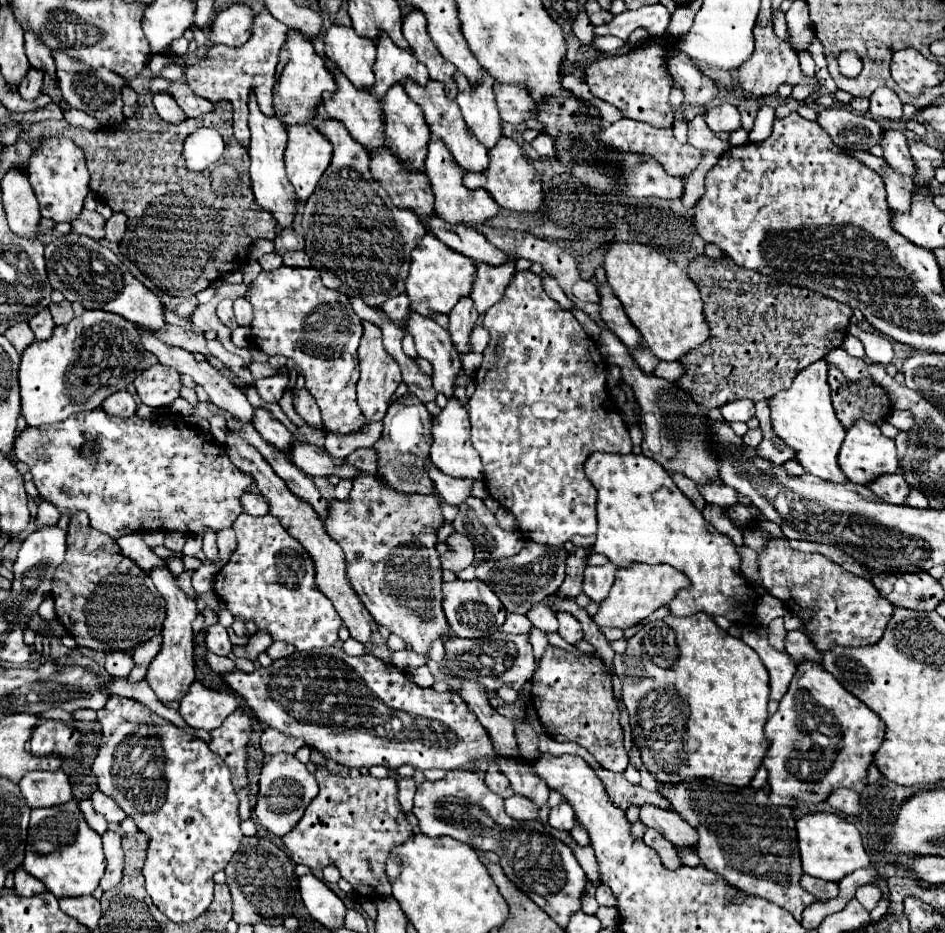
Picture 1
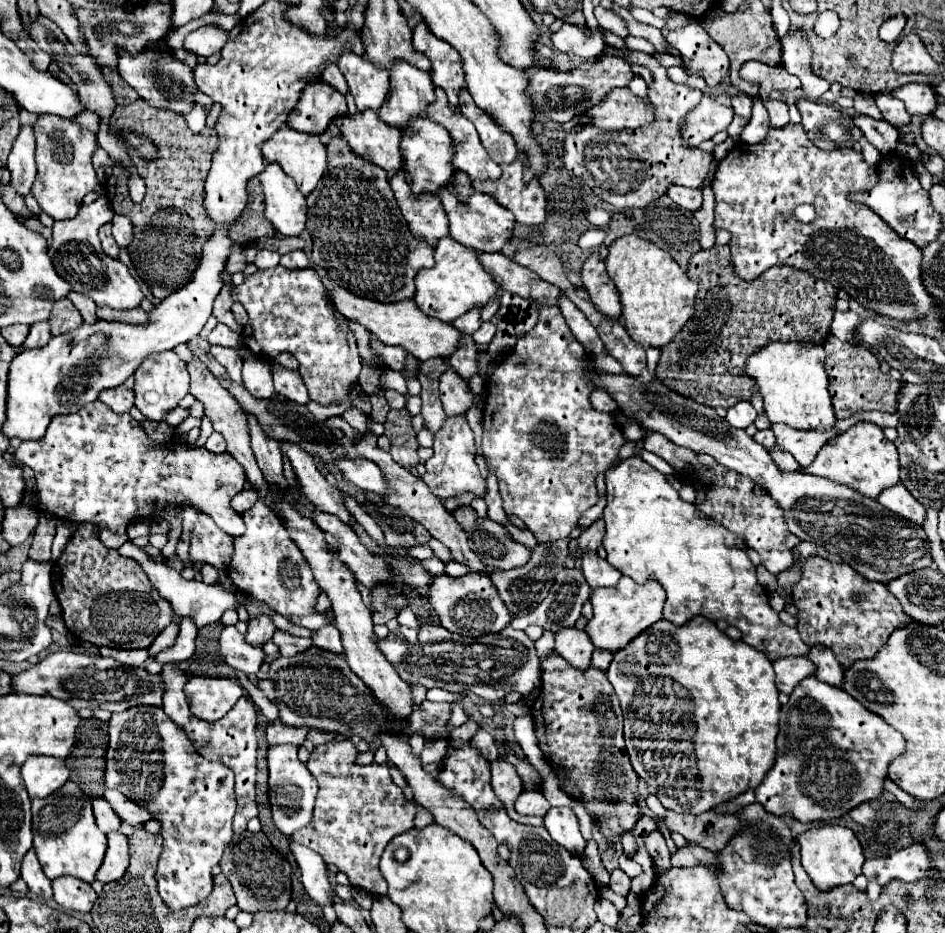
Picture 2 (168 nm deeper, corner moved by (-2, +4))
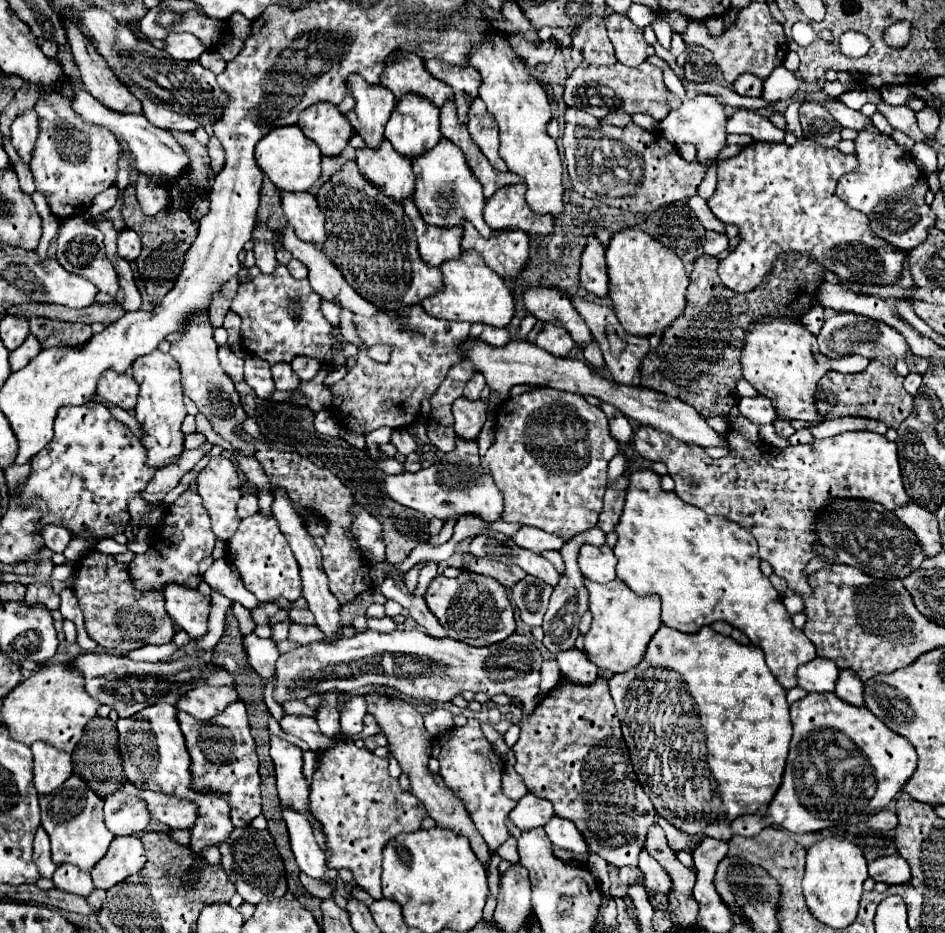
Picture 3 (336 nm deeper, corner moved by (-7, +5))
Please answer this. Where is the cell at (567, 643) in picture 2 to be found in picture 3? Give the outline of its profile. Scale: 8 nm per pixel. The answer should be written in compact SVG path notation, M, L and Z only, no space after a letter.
M578 648L558 652L556 660L560 664L560 674L572 682L592 684L598 676L598 666L594 662L590 662L588 654L584 654Z

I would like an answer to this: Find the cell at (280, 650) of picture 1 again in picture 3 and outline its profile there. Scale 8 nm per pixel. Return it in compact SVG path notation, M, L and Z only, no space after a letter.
M290 624L290 634L288 640L294 642L296 646L306 646L322 640L324 634L320 632L318 626L302 626L302 624Z

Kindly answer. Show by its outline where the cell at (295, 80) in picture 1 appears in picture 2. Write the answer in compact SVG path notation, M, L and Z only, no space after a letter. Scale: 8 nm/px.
M325 81L305 87L297 107L291 111L287 125L301 133L321 135L335 117L347 115L347 101Z

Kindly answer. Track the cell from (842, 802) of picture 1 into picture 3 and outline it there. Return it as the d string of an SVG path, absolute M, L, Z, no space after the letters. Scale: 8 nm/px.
M880 810L880 812L872 814L866 822L866 826L870 826L872 830L880 830L880 832L892 830L892 828L896 828L896 824L898 824L898 818L892 810Z

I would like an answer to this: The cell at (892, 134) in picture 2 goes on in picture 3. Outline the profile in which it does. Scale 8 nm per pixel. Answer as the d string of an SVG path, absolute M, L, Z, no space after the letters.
M828 100L824 102L824 106L828 108L828 112L832 112L832 116L844 126L844 128L854 128L854 130L864 130L868 128L868 124L872 124L872 120L868 116L864 116L860 110L852 110L846 104L842 104L840 100Z

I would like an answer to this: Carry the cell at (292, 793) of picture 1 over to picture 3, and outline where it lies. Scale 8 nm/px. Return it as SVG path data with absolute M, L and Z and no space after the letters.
M270 736L270 756L276 768L280 802L314 822L314 816L308 810L310 786L302 774L302 750L278 736Z

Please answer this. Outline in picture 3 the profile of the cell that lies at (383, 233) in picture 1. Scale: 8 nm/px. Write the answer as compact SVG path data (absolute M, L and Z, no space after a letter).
M348 160L340 172L320 186L316 200L320 212L326 216L328 238L322 248L324 254L368 302L394 312L420 304L426 296L442 288L440 268L428 266L418 254L414 228L402 204L360 176L354 160Z

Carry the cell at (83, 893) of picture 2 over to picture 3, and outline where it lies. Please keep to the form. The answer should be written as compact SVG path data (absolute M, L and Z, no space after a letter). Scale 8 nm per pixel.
M72 864L58 866L56 872L54 872L52 882L58 890L64 890L64 892L70 892L70 894L76 894L76 896L84 896L84 898L88 898L94 890L94 882L92 882L90 874L80 872Z

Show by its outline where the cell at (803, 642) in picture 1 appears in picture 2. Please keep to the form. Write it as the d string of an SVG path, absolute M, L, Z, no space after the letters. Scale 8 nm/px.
M817 645L817 647L811 647L807 657L811 661L815 661L815 665L817 665L817 679L819 681L823 681L827 685L833 685L833 687L843 685L845 669L839 665L839 661L831 653L831 649L827 649L823 645Z

